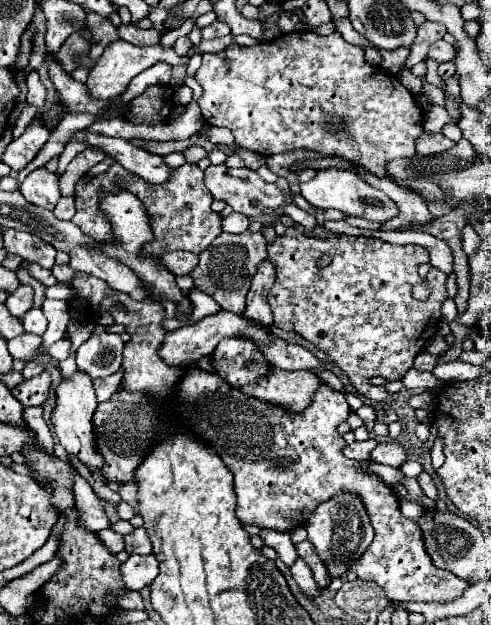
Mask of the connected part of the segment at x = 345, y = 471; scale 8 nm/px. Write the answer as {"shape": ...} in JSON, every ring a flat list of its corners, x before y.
{"shape":[[192,366,190,370,184,372,184,378,178,380,174,400,168,398,166,402,158,402,148,394,118,390,112,394,108,402,100,402,98,410,94,412,94,434,96,434,94,438,98,438,98,450,102,450,102,458,106,458,106,466,102,466,102,470,106,468,106,482,120,486,134,482,134,470,142,464,142,458,146,458,146,450,158,444,162,436,170,432,170,428,178,424,184,426,190,434,198,436,206,446,214,448,214,452,224,460,228,470,234,474,236,516,244,524,254,524,258,528,272,528,278,532,298,528,308,520,308,516,316,510,320,502,332,498,336,492,340,490,356,492,362,496,374,528,372,544,352,566,356,576,362,580,376,582,392,602,450,602,458,598,468,588,468,584,458,576,454,576,452,572,438,570,436,566,432,566,432,560,424,550,422,530,414,520,402,516,398,508,400,498,378,476,370,476,360,470,360,466,370,464,370,460,352,462,342,454,346,442,338,434,338,424,346,422,348,412,350,406,346,402,344,392,330,388,326,382,318,386,314,402,310,402,310,406,302,410,302,414,290,414,290,410,282,410,282,406,270,406,268,402,242,394,240,388,230,386,216,372,206,372]]}

